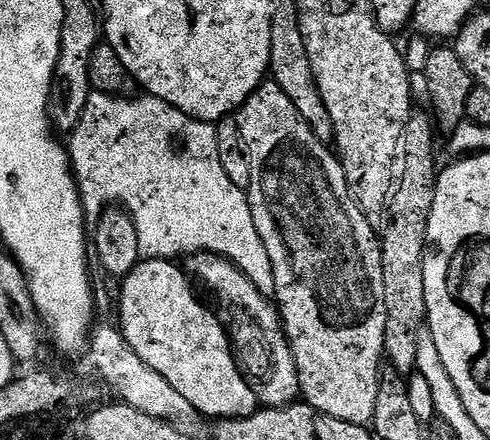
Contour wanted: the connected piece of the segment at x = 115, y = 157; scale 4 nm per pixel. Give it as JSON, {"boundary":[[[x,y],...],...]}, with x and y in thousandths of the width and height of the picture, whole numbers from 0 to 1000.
{"boundary":[[[190,209],[176,232],[176,250],[167,259],[163,284],[147,298],[141,318],[147,320],[137,320],[135,334],[147,366],[147,398],[153,400],[157,418],[163,420],[163,457],[171,461],[173,493],[194,495],[206,491],[212,475],[222,468],[249,468],[278,509],[282,568],[292,589],[357,593],[367,586],[359,582],[390,586],[404,573],[433,573],[441,582],[459,582],[478,605],[486,605],[486,614],[494,614],[502,623],[502,632],[510,641],[518,641],[518,650],[541,677],[561,675],[559,605],[551,605],[551,577],[543,577],[543,559],[535,559],[535,541],[527,541],[527,523],[518,514],[518,495],[506,466],[504,434],[478,423],[478,414],[469,414],[461,386],[453,386],[453,359],[445,359],[445,314],[441,311],[439,280],[388,268],[380,259],[371,259],[371,250],[347,241],[347,232],[331,232],[300,214],[286,214],[276,223],[255,223],[251,218],[220,218],[212,209]]]}

